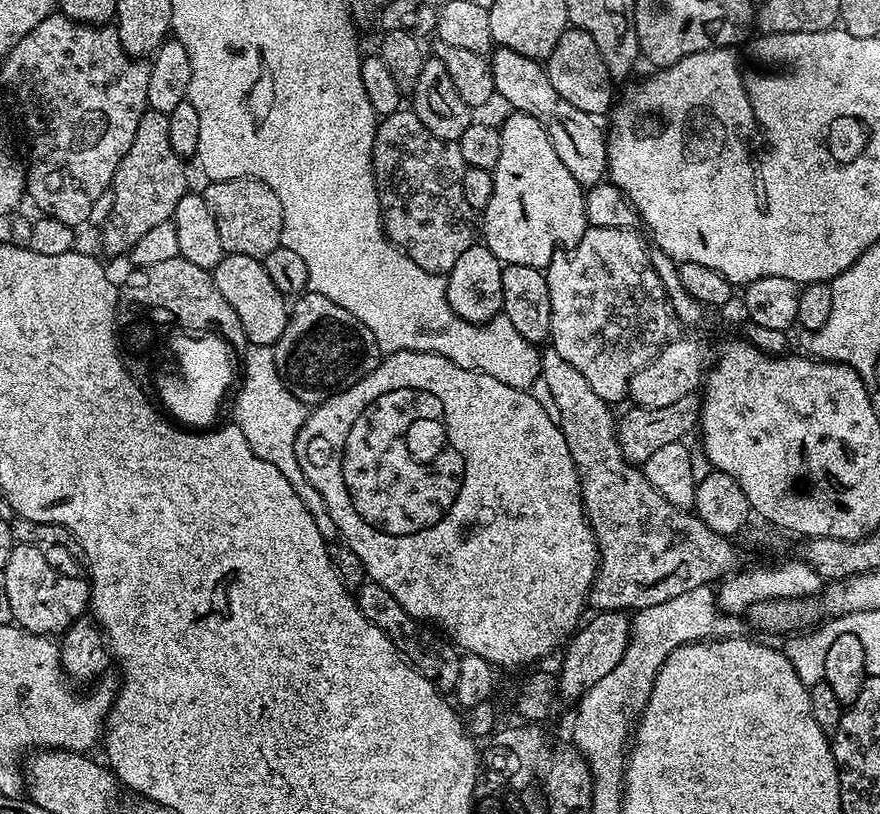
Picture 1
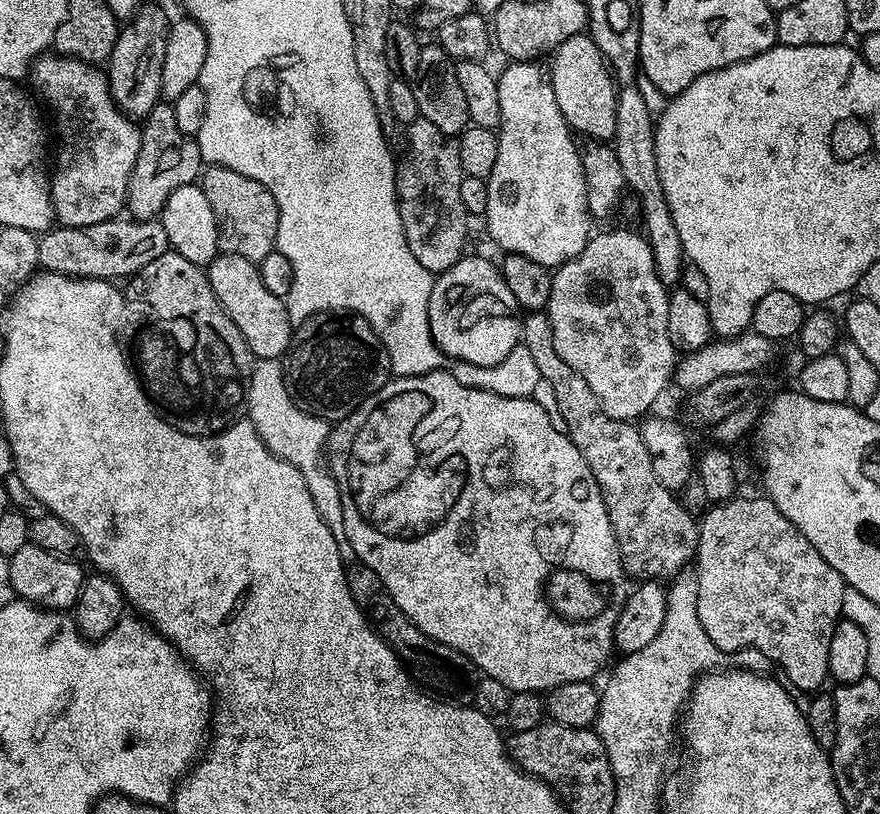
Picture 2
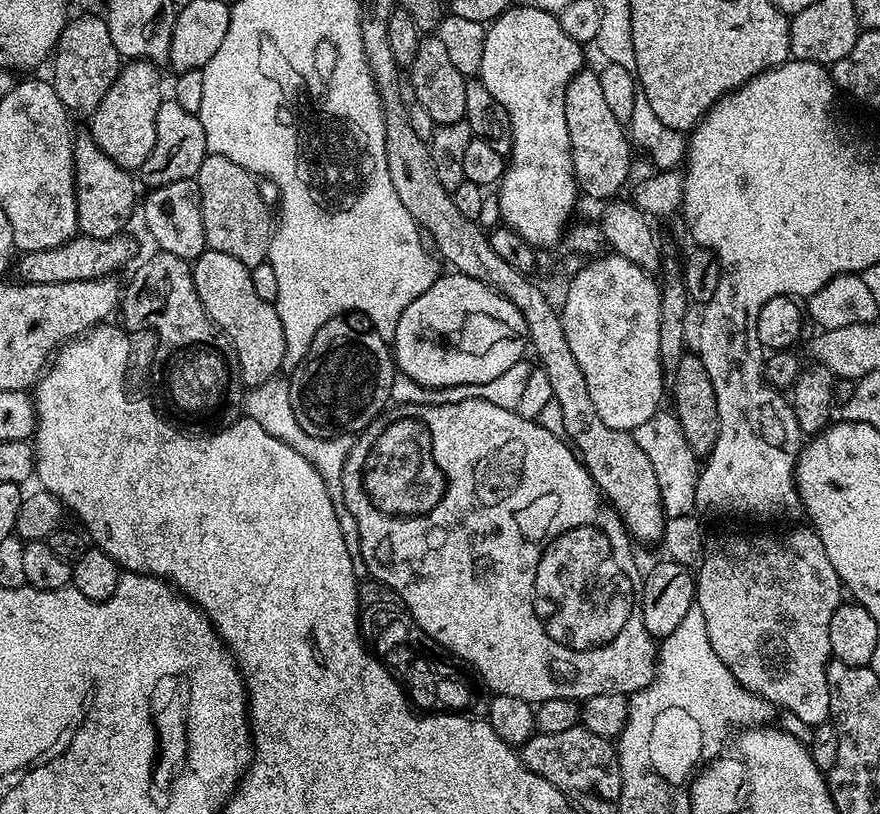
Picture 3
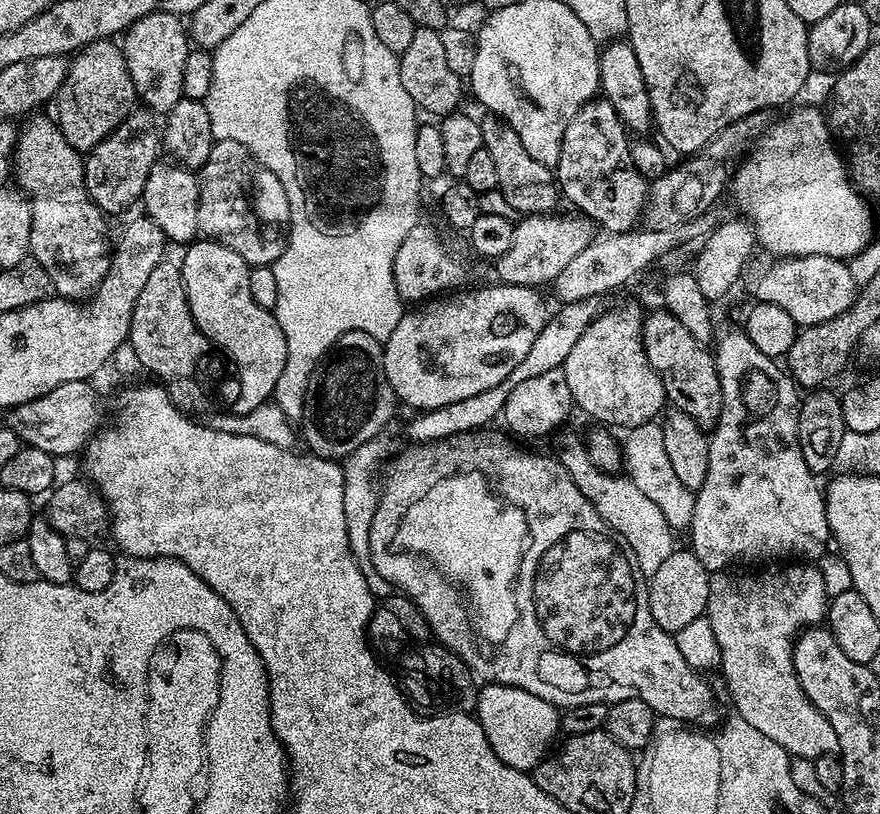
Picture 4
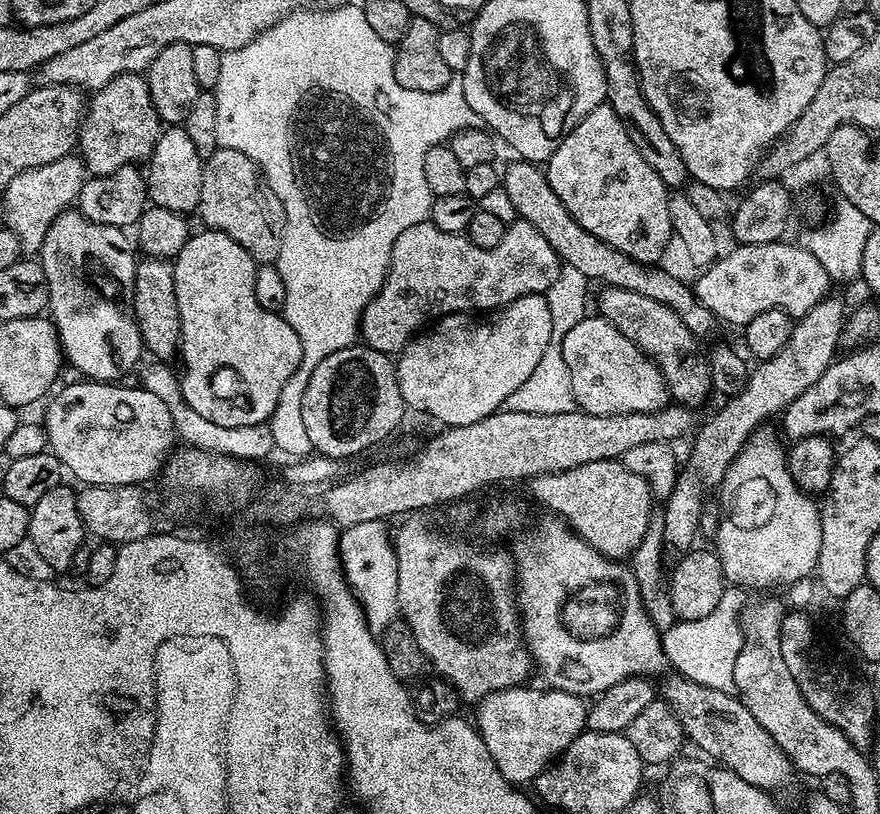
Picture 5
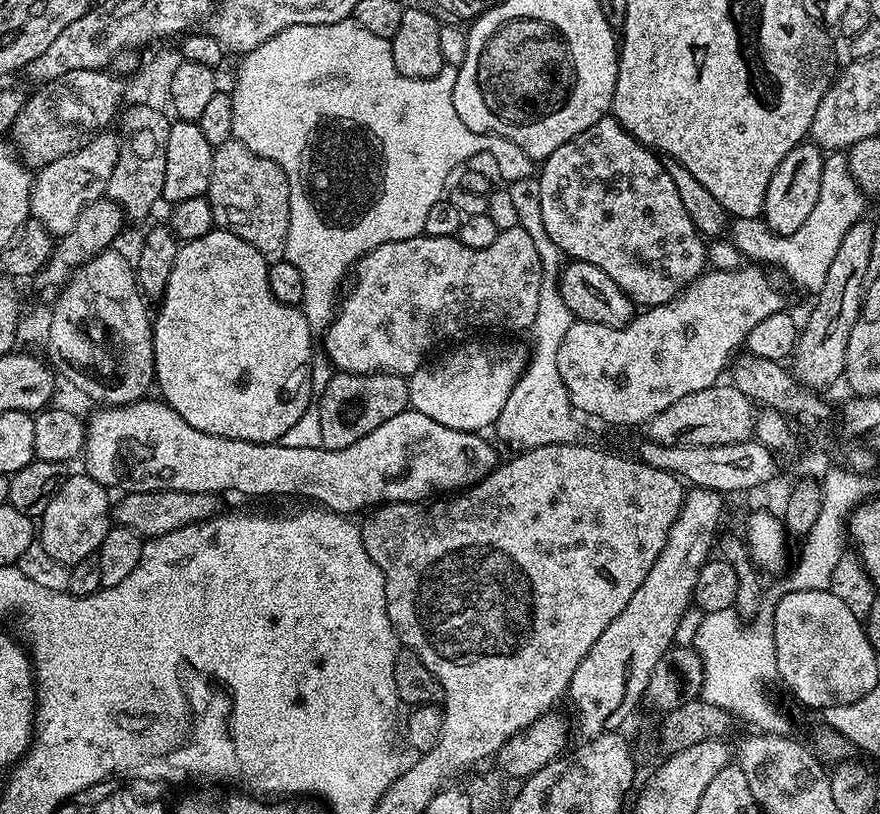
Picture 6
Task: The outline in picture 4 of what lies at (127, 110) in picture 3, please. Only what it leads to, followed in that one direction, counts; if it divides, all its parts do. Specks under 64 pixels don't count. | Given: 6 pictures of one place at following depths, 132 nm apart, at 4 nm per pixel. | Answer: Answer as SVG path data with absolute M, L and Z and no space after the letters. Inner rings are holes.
M133 110L129 112L124 121L105 140L98 142L98 146L87 153L84 161L86 190L90 194L92 201L100 207L100 211L105 214L124 212L135 200L137 203L146 190L146 178L150 178L150 170L158 163L159 156L156 155L161 155L161 152L162 136L158 131L157 117L148 110Z

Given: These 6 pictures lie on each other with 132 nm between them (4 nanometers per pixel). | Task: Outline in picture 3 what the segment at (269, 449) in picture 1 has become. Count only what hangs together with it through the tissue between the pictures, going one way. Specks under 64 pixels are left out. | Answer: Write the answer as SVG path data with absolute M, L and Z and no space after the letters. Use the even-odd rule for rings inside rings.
M280 379L267 380L262 382L262 386L251 389L244 397L243 411L247 419L258 422L258 426L262 426L266 434L274 434L278 442L286 442L291 448L298 450L298 454L302 454L302 458L306 458L306 462L310 462L310 466L314 466L314 470L322 474L322 482L326 482L330 502L334 502L334 510L338 514L338 526L342 526L342 534L356 538L358 522L354 522L354 514L350 514L346 506L346 494L342 494L342 470L346 470L346 458L352 449L353 437L346 435L318 438L314 434L306 434L306 430L302 430L302 426L298 423L298 418L294 418L294 410L290 402L290 383L287 379Z

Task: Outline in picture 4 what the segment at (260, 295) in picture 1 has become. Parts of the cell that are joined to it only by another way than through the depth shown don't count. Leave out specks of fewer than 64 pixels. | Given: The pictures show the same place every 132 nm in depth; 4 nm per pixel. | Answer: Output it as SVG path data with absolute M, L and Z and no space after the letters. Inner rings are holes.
M207 238L193 240L183 252L184 260L179 261L179 266L190 314L204 337L227 357L231 367L232 364L236 367L236 376L240 379L240 397L236 400L235 415L250 414L250 410L272 400L272 391L274 386L278 386L282 366L286 366L286 334L282 334L282 326L278 326L275 311L258 306L258 302L254 302L250 295L250 266L242 254L234 254L230 246L222 246Z

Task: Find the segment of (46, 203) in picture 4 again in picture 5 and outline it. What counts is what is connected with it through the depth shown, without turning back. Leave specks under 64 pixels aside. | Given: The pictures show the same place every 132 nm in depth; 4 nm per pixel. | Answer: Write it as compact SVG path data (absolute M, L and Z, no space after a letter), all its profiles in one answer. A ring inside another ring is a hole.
M69 210L54 218L38 253L50 290L47 311L60 336L63 359L89 380L121 379L120 360L112 345L115 336L128 336L134 346L140 344L140 331L130 307L138 252L127 235L123 228L90 222L80 211Z

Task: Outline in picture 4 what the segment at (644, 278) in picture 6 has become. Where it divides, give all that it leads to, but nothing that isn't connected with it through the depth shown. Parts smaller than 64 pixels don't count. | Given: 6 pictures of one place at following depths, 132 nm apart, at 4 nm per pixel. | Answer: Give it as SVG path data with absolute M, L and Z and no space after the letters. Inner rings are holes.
M587 100L570 118L554 175L563 199L565 196L577 213L588 216L605 233L628 232L641 223L649 181L635 169L630 133L608 100Z

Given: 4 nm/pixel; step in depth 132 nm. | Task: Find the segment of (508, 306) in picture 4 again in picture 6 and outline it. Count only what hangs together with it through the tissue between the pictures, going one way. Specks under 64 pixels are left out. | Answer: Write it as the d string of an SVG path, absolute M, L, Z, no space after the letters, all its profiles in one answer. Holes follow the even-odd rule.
M527 343L460 344L445 360L426 362L408 380L411 411L426 414L426 418L434 418L434 422L442 422L450 430L483 433L484 428L495 425L529 359Z

